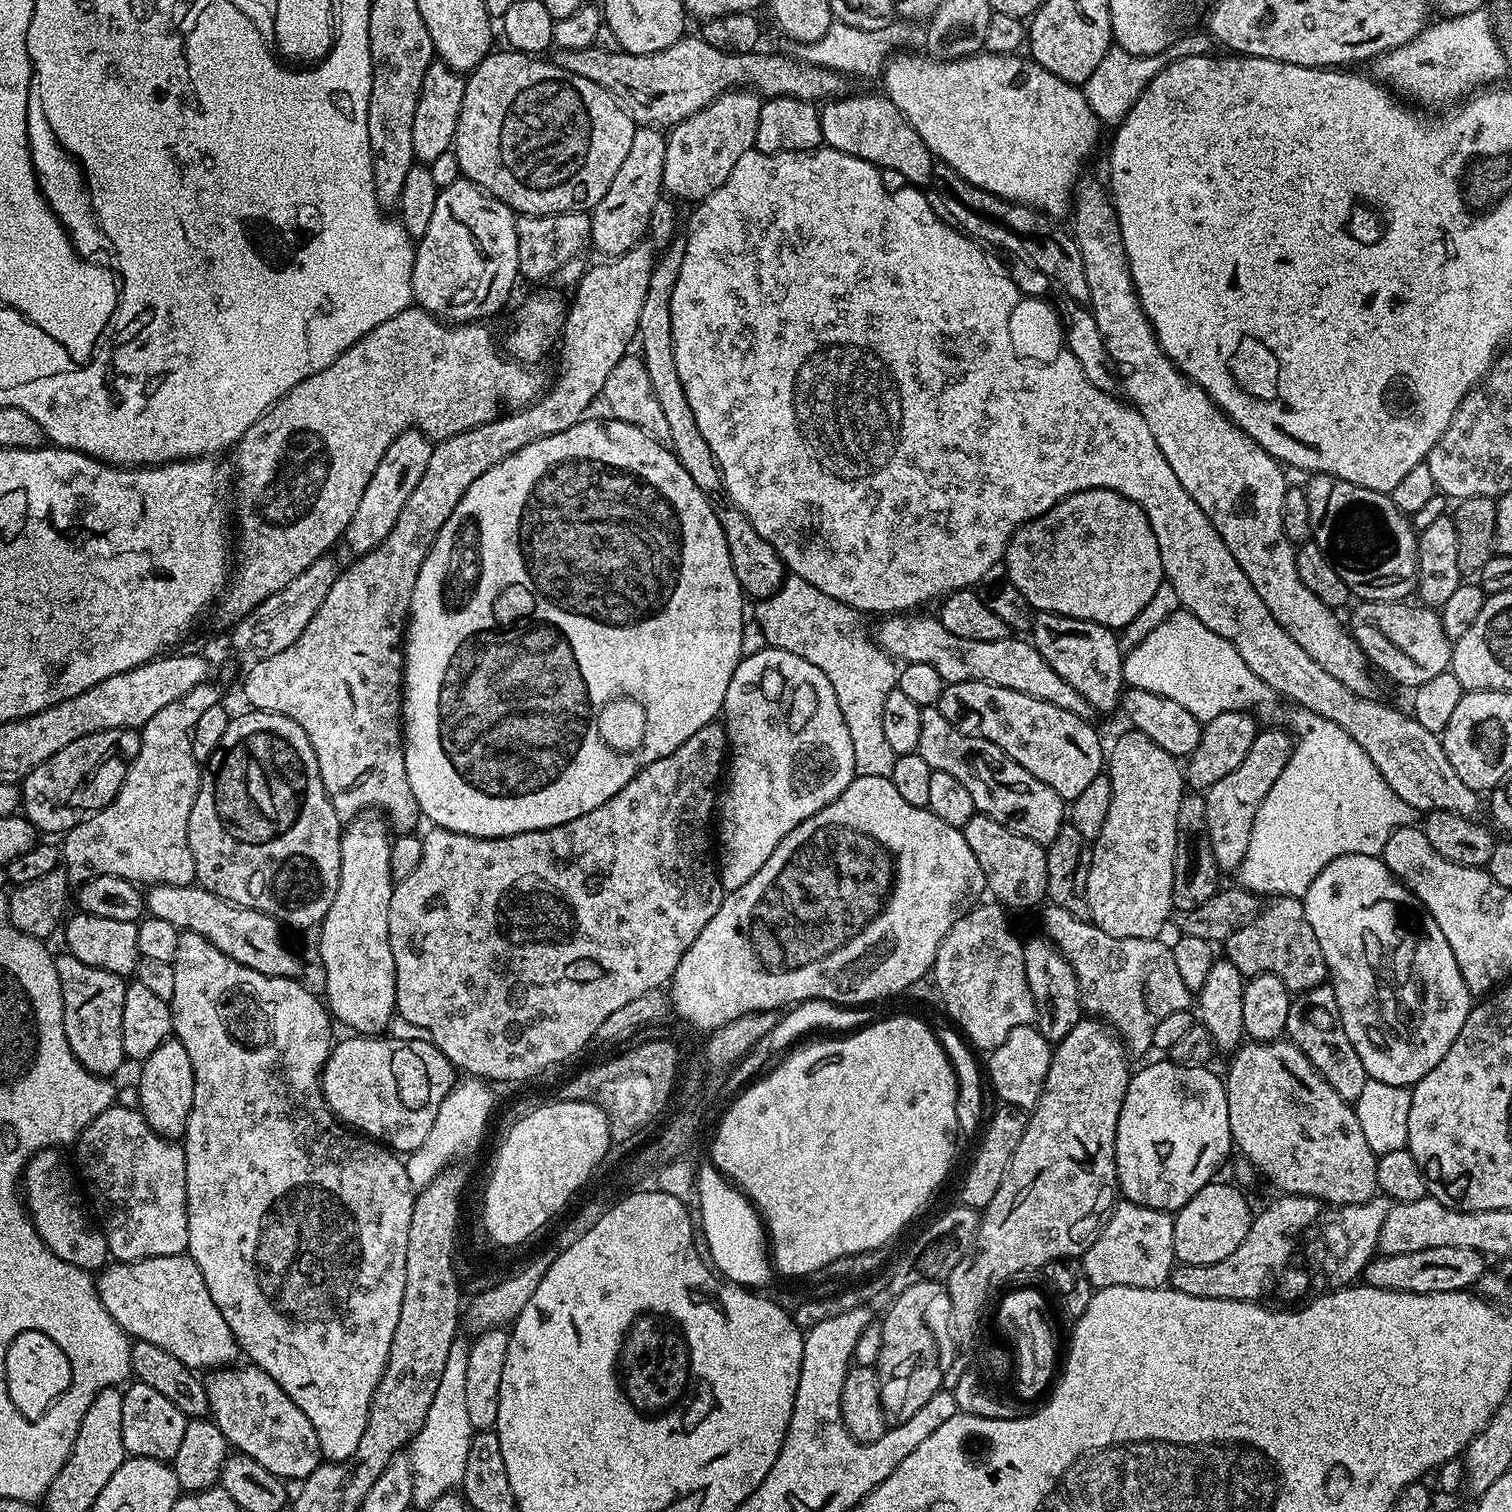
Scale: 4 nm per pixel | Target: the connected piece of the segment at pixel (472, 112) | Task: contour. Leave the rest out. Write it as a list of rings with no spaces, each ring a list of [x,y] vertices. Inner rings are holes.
[[[493,50],[484,57],[482,63],[467,73],[464,81],[464,93],[462,94],[462,110],[458,114],[458,126],[456,127],[456,138],[454,151],[463,179],[483,188],[489,196],[502,201],[504,205],[511,208],[513,213],[526,216],[553,216],[559,212],[588,212],[595,204],[601,202],[606,190],[610,189],[610,182],[614,174],[621,169],[626,154],[630,153],[630,144],[638,133],[637,125],[632,119],[616,105],[616,99],[610,95],[602,86],[590,82],[590,78],[582,78],[570,70],[561,68],[559,63],[552,64],[548,58],[537,58],[532,54],[525,54],[515,50]]]

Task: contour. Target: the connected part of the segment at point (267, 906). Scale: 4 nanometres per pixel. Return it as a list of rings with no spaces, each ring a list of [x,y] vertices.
[[[247,710],[241,716],[233,715],[226,726],[226,734],[222,734],[222,742],[212,751],[212,756],[203,765],[200,774],[200,789],[194,798],[194,806],[190,810],[188,823],[188,845],[193,852],[194,866],[196,867],[195,883],[206,891],[213,892],[221,900],[230,904],[239,904],[242,908],[257,908],[267,916],[273,916],[281,925],[289,924],[292,928],[312,928],[324,919],[334,902],[334,894],[338,894],[340,881],[340,845],[342,843],[342,821],[337,814],[332,801],[329,800],[329,791],[324,786],[324,777],[314,748],[307,738],[306,731],[298,722],[286,718],[277,712],[261,712]]]

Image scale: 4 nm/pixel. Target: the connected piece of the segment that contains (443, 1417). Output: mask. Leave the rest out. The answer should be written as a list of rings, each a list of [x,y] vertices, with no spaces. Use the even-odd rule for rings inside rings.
[[[446,1370],[438,1382],[434,1402],[430,1402],[430,1414],[422,1430],[418,1430],[410,1445],[410,1469],[412,1471],[412,1504],[427,1510],[432,1503],[443,1495],[451,1493],[461,1483],[466,1470],[467,1455],[474,1435],[466,1414],[466,1374],[463,1370]]]

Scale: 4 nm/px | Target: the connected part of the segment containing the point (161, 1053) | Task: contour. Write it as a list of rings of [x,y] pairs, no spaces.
[[[165,1040],[154,1054],[142,1061],[140,1072],[140,1104],[145,1120],[157,1136],[176,1142],[183,1137],[188,1129],[188,1115],[192,1109],[194,1098],[194,1070],[190,1066],[190,1054],[180,1045],[179,1040]]]

